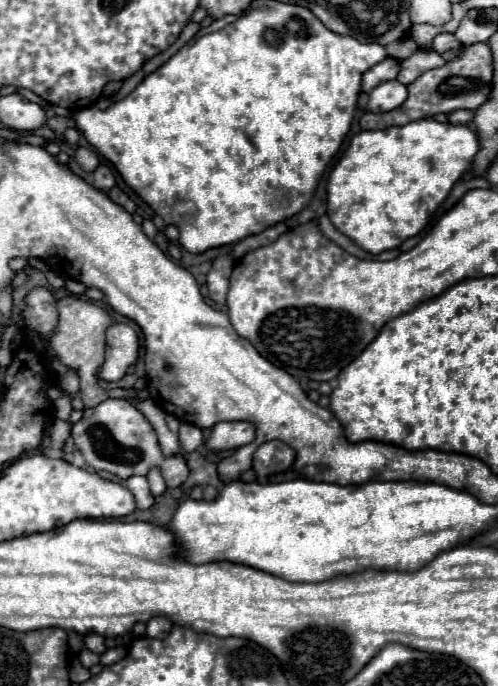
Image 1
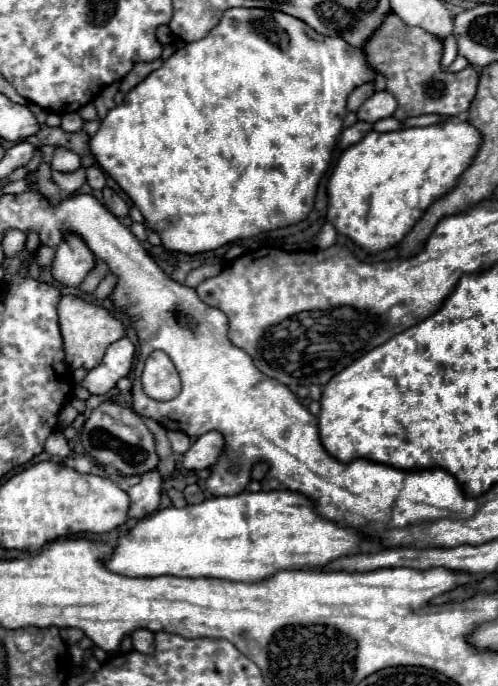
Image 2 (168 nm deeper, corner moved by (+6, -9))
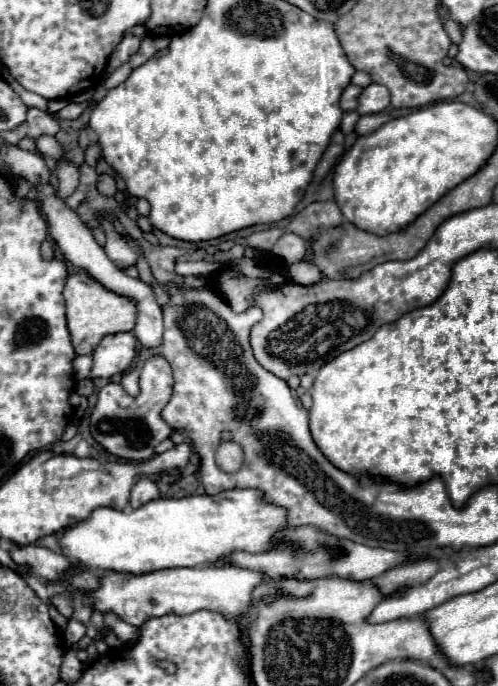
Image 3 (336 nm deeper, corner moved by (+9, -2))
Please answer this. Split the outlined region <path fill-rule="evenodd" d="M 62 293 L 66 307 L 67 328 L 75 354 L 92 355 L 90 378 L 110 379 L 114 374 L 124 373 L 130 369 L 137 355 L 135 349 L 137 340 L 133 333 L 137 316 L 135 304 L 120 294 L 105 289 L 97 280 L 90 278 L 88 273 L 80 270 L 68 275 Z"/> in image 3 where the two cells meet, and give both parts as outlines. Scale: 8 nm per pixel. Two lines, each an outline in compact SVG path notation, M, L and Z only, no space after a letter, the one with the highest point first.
M77 270L68 275L62 290L66 307L66 322L75 354L92 355L93 351L109 334L134 331L137 310L135 304L120 294L105 289L88 273Z
M132 331L120 332L118 334L109 334L103 337L97 348L92 354L92 367L90 378L107 378L110 379L117 373L124 373L130 369L136 359L136 336Z

